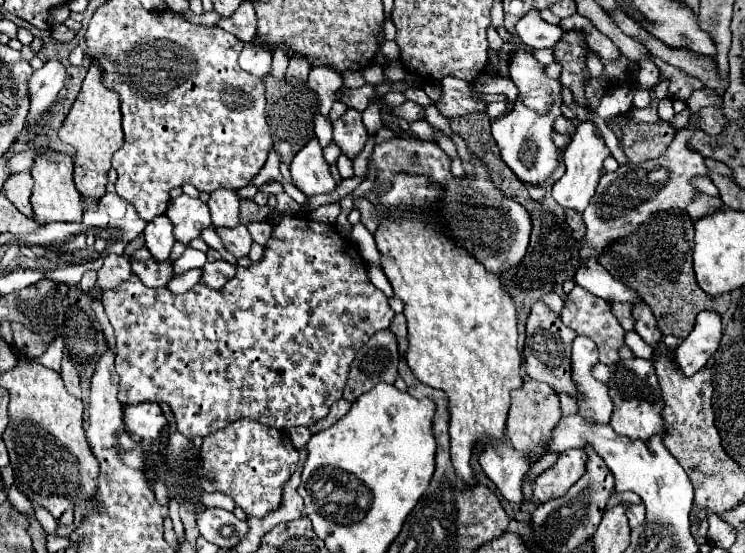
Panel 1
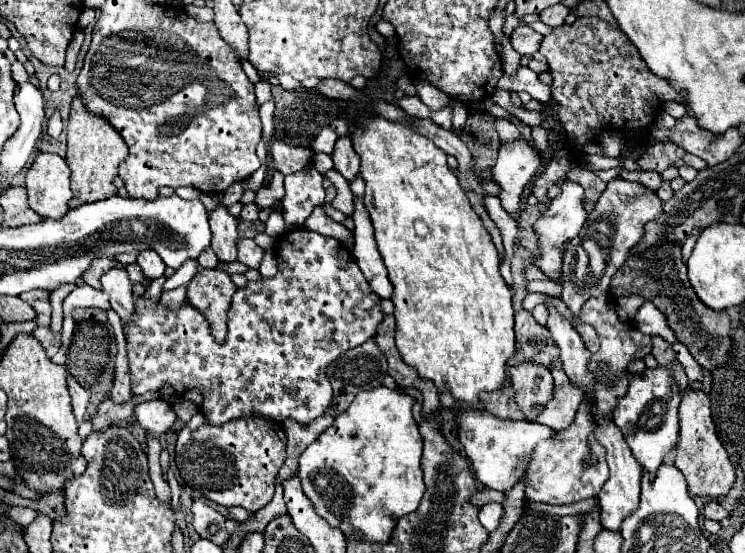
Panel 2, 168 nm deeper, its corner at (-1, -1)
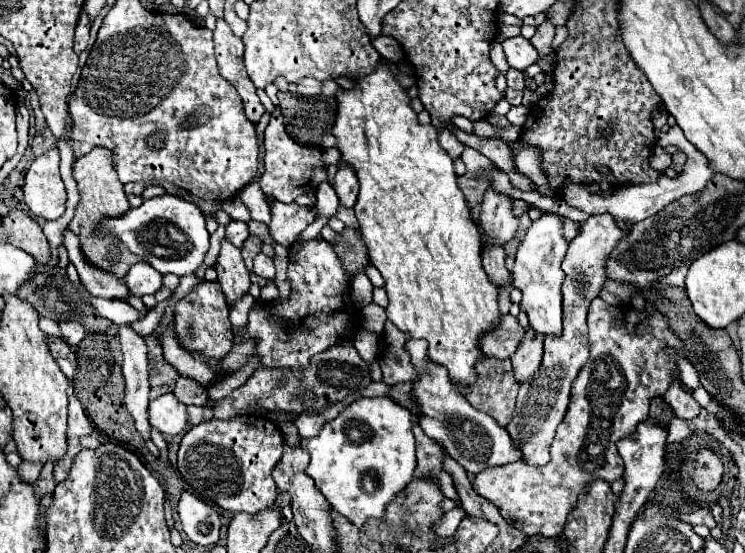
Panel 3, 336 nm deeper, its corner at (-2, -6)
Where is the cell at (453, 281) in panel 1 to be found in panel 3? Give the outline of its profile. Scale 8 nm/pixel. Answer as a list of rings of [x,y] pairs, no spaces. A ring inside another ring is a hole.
[[[382,63],[374,73],[358,79],[354,89],[340,91],[336,95],[336,99],[338,99],[338,117],[336,117],[336,123],[332,127],[332,135],[338,139],[338,149],[342,153],[342,161],[352,163],[352,167],[354,167],[354,171],[358,175],[358,181],[360,181],[360,193],[358,193],[358,201],[354,205],[354,211],[356,211],[360,229],[364,233],[364,241],[368,245],[370,261],[382,273],[382,277],[386,281],[384,289],[386,289],[388,299],[390,299],[390,303],[386,307],[386,315],[410,339],[426,339],[428,341],[428,359],[432,363],[436,363],[436,365],[446,367],[454,385],[470,387],[470,385],[474,385],[478,381],[476,363],[486,359],[486,355],[482,353],[480,341],[482,341],[482,337],[486,333],[494,331],[500,325],[502,313],[500,313],[500,307],[498,307],[498,289],[490,281],[490,277],[486,275],[486,271],[482,267],[482,235],[480,235],[478,227],[474,225],[474,221],[470,219],[468,203],[466,203],[466,199],[464,199],[464,195],[462,195],[462,191],[460,191],[460,187],[456,183],[456,173],[454,173],[454,167],[452,167],[452,157],[438,145],[438,131],[434,131],[432,125],[420,125],[416,121],[416,113],[408,105],[410,99],[408,99],[406,91],[396,83],[394,75],[388,71],[386,63]]]

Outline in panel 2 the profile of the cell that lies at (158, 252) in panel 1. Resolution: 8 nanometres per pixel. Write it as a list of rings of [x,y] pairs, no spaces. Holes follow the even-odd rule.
[[[143,250],[143,252],[137,256],[137,264],[141,266],[145,278],[149,278],[149,280],[161,278],[163,272],[165,272],[163,260],[161,260],[159,254],[155,254],[153,250]]]

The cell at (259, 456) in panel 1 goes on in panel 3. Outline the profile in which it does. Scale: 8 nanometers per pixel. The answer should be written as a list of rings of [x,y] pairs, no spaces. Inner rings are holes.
[[[242,415],[242,419],[212,419],[188,429],[178,449],[178,471],[186,483],[208,503],[232,513],[258,513],[274,505],[278,489],[272,479],[272,469],[284,455],[284,439],[272,421],[258,415]]]

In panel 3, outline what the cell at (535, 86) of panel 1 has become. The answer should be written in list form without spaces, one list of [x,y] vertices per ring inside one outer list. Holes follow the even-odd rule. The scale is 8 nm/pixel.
[[[486,189],[482,201],[482,229],[502,245],[508,243],[518,231],[520,217],[514,215],[514,199],[496,189]]]

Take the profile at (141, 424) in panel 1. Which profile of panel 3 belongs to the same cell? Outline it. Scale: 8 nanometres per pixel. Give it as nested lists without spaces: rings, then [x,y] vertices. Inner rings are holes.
[[[172,393],[160,395],[158,399],[150,401],[148,421],[164,435],[178,435],[186,427],[186,405]]]

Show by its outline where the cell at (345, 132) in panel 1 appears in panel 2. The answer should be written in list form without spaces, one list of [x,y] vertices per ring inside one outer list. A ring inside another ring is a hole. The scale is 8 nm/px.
[[[341,136],[337,138],[337,144],[335,144],[335,152],[333,152],[333,162],[335,162],[335,170],[347,180],[347,182],[353,182],[359,174],[359,156],[357,152],[353,150],[353,144],[351,144],[351,136]]]

